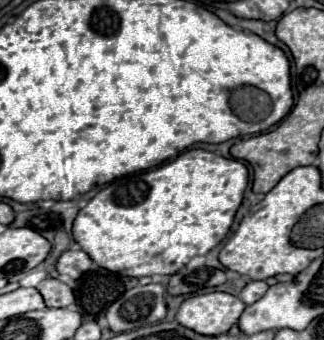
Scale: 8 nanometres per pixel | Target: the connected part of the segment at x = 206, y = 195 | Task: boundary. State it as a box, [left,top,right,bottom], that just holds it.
[73,149,249,279]

